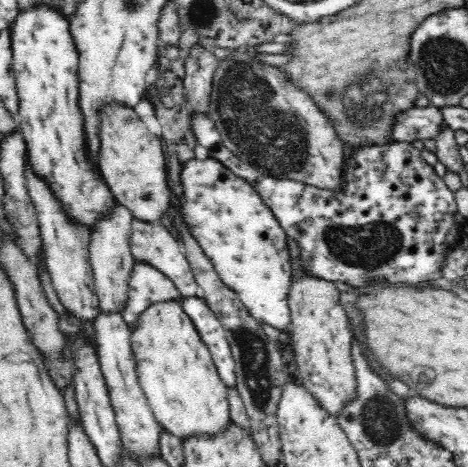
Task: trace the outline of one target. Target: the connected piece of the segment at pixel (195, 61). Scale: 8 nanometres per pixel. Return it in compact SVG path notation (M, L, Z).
M199 44L190 48L190 54L184 60L186 76L183 86L188 95L191 112L209 114L213 77L218 68L218 60L210 49Z

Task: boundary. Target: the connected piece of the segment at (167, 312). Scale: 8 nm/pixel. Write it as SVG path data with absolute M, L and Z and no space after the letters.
M164 300L148 306L140 314L138 326L132 332L130 342L136 357L139 383L148 399L154 418L161 424L163 430L171 432L181 441L190 436L216 436L226 430L231 420L227 386L220 378L208 348L202 342L194 323L183 311L180 302Z

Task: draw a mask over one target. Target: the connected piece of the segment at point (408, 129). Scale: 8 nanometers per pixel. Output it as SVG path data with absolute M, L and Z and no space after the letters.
M431 105L410 108L392 124L393 141L412 143L414 140L435 140L442 124L445 121L440 109Z

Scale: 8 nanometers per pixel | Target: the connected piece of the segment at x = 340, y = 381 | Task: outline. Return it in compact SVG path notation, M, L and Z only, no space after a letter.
M286 236L286 243L292 261L292 284L288 295L291 321L286 332L292 340L299 383L312 393L328 414L338 417L356 396L356 368L350 350L352 334L348 330L346 312L338 304L340 291L331 280L305 274L299 266L297 242Z

